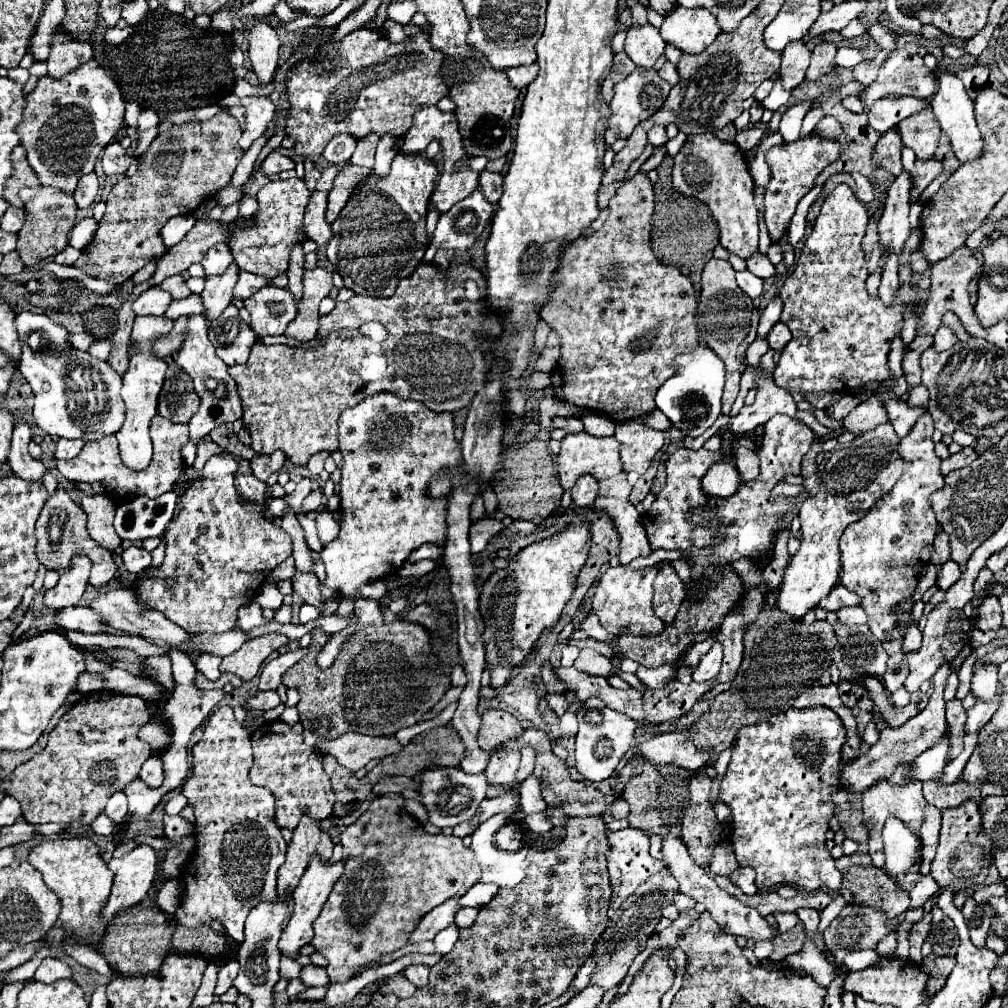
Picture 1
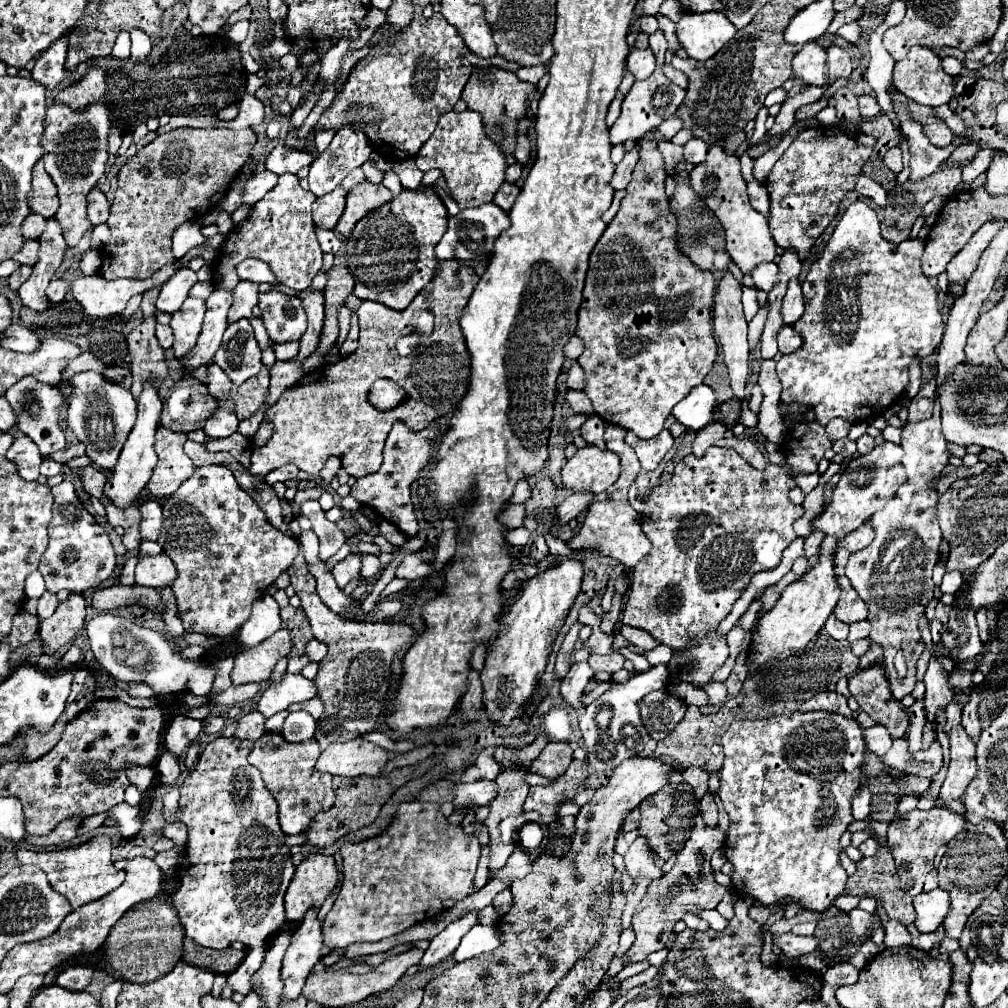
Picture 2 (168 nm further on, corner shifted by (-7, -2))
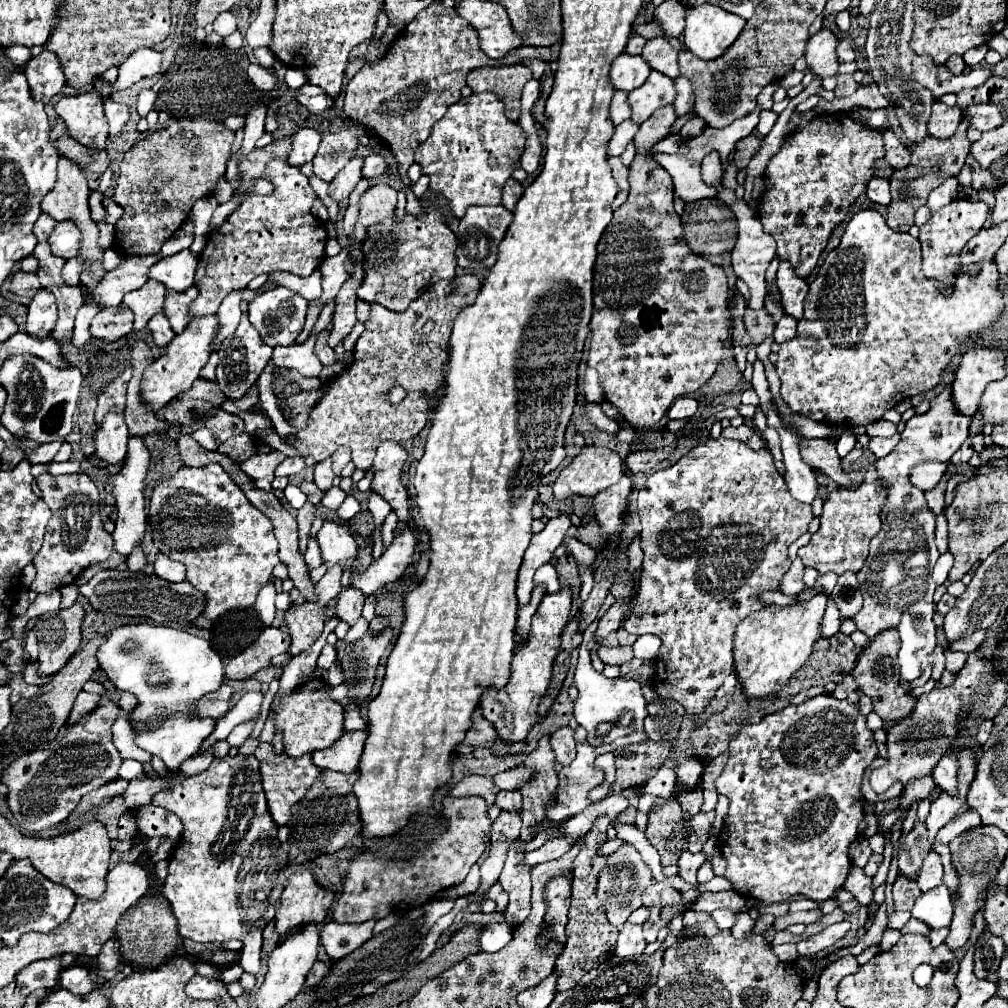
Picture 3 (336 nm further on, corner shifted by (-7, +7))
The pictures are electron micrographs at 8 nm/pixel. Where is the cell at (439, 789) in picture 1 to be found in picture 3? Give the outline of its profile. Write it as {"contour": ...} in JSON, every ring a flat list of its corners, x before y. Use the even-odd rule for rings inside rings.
{"contour":[[512,768,512,770,506,770,506,772,500,772,494,776,494,782,496,786,500,786,500,790,518,790,520,784,526,784,528,780,532,780,534,776,534,768]]}

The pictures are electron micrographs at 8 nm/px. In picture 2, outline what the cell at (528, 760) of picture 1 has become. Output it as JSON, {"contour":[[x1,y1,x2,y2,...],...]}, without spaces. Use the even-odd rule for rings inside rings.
{"contour":[[548,743,542,755,536,757,536,763,530,767,530,773,556,779,566,771,570,759,572,759,572,749,568,743]]}

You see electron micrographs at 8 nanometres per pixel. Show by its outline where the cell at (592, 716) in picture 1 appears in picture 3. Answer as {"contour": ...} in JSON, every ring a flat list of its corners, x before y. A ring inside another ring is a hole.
{"contour":[[586,644,580,648,580,660,574,674,574,686,578,688,578,700,574,702,574,718,578,724,582,724,588,732,588,742,592,746,602,746,614,742,618,736,626,736,638,728,642,728,642,722,646,718,646,702,642,696,642,686,636,680,628,678,606,678,604,674,596,672,590,662,590,650]]}

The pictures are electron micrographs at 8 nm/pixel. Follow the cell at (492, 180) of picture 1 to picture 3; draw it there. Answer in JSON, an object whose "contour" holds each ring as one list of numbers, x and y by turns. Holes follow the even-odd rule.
{"contour":[[510,178,510,180,506,182,506,186,504,186,502,206,504,206,504,208,508,208,508,210,512,212,512,210,514,210,514,206,516,206,516,202,522,198,522,194,524,194,522,184,520,184,520,182,516,182,514,178]]}

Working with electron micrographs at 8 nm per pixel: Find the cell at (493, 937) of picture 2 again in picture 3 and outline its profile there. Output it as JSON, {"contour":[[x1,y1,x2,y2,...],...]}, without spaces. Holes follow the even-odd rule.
{"contour":[[492,922,492,924,484,926,484,930,482,930,480,948,482,948,482,952,498,952,510,940,512,940,512,928,508,928,506,922,502,922,502,924]]}

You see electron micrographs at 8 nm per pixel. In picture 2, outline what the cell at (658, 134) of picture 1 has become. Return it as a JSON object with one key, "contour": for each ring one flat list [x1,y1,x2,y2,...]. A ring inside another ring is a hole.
{"contour":[[670,117,670,119,666,119,666,121,658,127,658,131,664,135,666,141,670,141,680,129,682,129,682,121,680,121,678,117]]}

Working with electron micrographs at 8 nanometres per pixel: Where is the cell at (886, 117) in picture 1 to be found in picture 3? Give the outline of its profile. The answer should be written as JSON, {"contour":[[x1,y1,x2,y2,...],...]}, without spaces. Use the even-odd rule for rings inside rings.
{"contour":[[970,104,968,108,964,108,964,114,970,116,970,126,980,132,994,130,1006,122,1006,118,1002,118,998,106,994,106,994,104]]}

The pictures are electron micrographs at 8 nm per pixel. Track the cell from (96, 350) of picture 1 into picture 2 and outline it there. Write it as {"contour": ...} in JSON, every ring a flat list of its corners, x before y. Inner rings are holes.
{"contour":[[86,351,86,353,82,353,80,357,76,357,68,367,66,367,66,371,62,373,62,379,64,381,68,381,72,375,76,375,76,373,80,373,80,371,88,371,88,369,94,369,94,371,104,371,106,369,106,365,100,361,100,357,96,357,94,353,90,353,90,351]]}

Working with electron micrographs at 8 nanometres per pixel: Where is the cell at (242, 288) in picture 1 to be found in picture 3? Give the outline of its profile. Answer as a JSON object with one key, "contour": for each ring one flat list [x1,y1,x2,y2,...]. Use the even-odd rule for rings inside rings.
{"contour":[[236,290,232,294,228,294,224,298,224,302,220,304,216,316,218,316,218,326,220,326,220,332,218,332,218,338,214,338,214,348,220,346,220,342,224,342,224,338,232,336,240,318,242,318,242,290]]}

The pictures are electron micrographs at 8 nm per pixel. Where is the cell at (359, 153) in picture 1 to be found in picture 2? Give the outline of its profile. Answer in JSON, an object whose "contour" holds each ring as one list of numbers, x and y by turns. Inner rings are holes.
{"contour":[[366,161,366,163,362,165,362,171,366,173,368,181,370,181,370,179,372,179,372,183,380,183,380,181,382,181,382,171,374,165,374,161]]}

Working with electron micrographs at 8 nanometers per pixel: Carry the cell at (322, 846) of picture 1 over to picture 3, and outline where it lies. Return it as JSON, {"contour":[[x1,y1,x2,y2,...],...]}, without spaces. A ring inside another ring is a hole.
{"contour":[[304,870,290,876,282,892,280,910,276,910,276,932,288,936,300,926,320,924,332,910,334,894,314,882,314,876]]}

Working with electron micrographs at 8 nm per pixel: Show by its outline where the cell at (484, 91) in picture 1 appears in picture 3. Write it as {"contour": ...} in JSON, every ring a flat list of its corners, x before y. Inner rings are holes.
{"contour":[[504,64,504,66,478,68,468,72,468,86,474,92,494,92,502,96,510,118,518,122,522,88,530,78,532,78,532,70,528,70,528,66]]}

